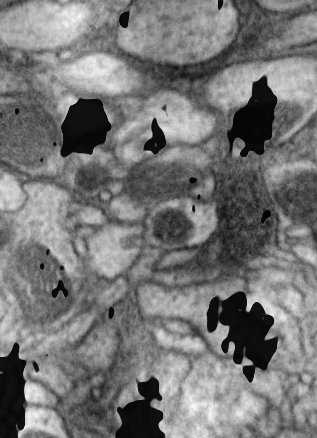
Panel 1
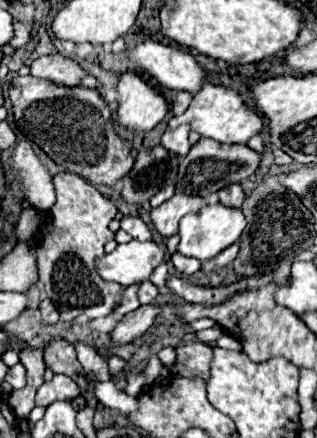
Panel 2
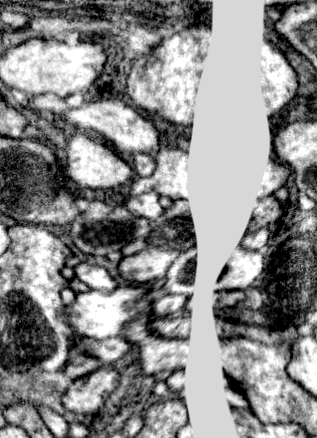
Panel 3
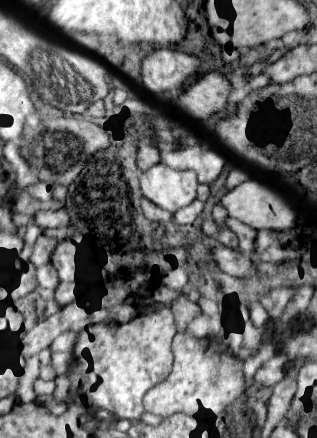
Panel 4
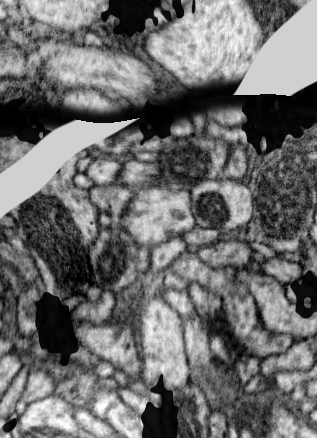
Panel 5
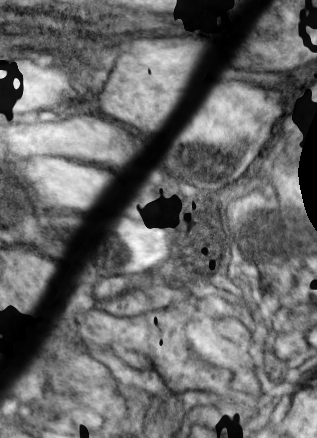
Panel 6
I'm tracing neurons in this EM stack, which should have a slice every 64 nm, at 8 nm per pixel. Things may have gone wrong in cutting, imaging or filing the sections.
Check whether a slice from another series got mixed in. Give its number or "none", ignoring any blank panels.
none

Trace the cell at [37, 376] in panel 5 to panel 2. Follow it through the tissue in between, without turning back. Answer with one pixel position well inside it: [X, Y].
[61, 387]

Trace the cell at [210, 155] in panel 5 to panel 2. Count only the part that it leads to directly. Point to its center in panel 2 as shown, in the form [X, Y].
[206, 167]

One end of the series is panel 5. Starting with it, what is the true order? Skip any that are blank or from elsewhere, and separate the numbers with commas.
5, 6, 1, 3, 2, 4

